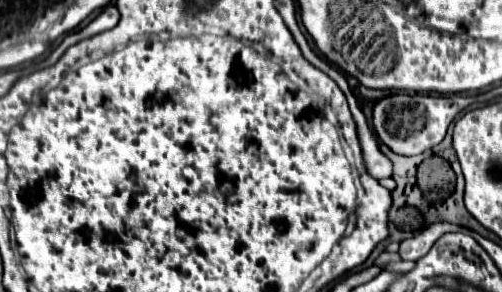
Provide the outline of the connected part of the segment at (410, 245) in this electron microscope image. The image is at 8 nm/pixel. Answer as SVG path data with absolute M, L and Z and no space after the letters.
M450 222L430 224L430 226L426 226L422 232L414 234L412 238L402 240L398 254L400 254L402 260L414 260L414 262L416 262L418 258L422 258L422 256L432 248L432 244L434 244L442 234L446 234L446 232L458 232L458 230L460 230L460 226L458 226L458 224L450 224Z

